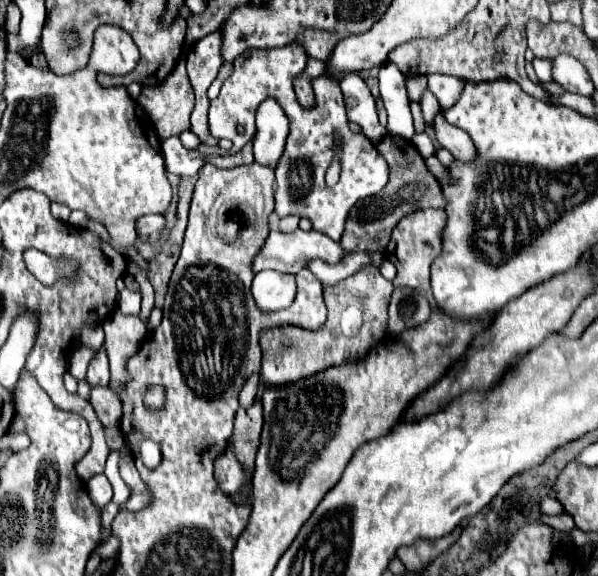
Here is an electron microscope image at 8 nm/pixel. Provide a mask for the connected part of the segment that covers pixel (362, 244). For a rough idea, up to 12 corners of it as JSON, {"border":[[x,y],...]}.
{"border":[[412,141],[376,143],[390,181],[358,201],[344,251],[384,253],[412,211],[444,207],[436,177]]}

